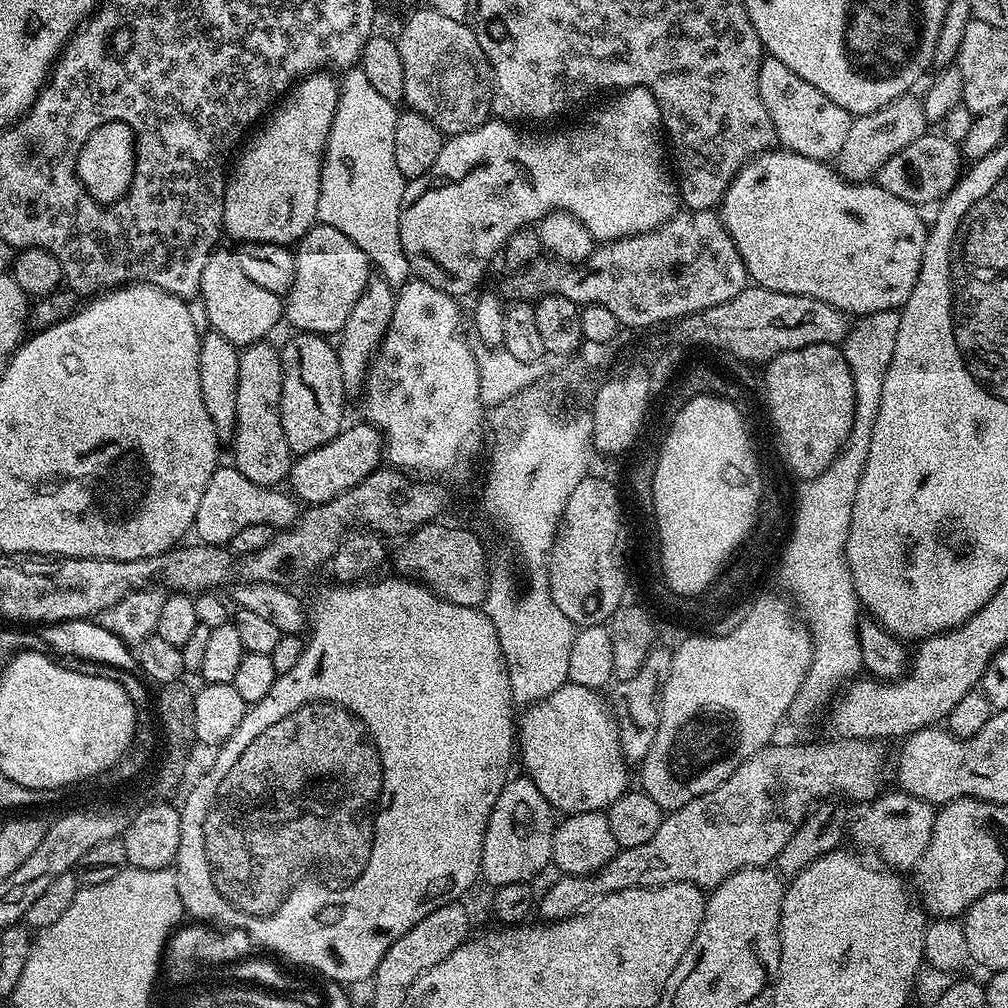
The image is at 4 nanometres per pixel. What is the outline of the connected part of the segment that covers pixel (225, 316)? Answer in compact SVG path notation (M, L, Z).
M224 246L217 247L210 258L206 258L198 296L204 299L201 301L206 310L208 328L222 334L222 338L228 339L237 350L267 341L276 323L284 316L281 297L270 294L270 290L253 282L242 270L235 251L227 252Z

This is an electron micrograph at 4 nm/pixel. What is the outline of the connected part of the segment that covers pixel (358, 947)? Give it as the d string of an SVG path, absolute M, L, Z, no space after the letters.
M396 574L391 575L385 580L368 578L363 582L337 583L335 585L337 588L326 589L313 602L312 608L310 604L310 631L306 636L302 658L298 658L298 663L286 674L276 677L274 686L270 686L270 694L266 694L266 698L262 698L262 702L249 707L246 718L242 718L242 726L238 726L238 730L234 730L232 737L225 744L220 745L218 751L213 755L217 756L213 758L212 765L205 770L204 777L189 790L188 797L185 798L184 804L182 803L180 808L182 838L174 861L174 871L178 878L178 894L182 898L185 913L189 917L193 916L191 918L193 921L212 926L216 920L224 920L224 924L237 924L240 928L248 928L248 932L252 932L252 936L260 936L260 940L264 940L264 944L272 944L272 954L277 957L285 956L292 964L301 964L304 968L313 968L314 971L321 972L325 981L336 981L345 986L356 984L359 980L371 981L376 974L378 962L382 962L386 950L390 950L390 946L394 946L394 942L398 942L398 938L402 938L402 934L406 934L406 930L410 930L410 926L418 926L418 922L422 922L422 918L426 918L426 914L430 914L442 906L463 901L477 887L476 879L479 881L482 876L480 863L482 862L482 846L486 838L488 819L494 810L494 802L498 802L498 794L502 794L504 785L510 779L508 767L511 766L512 760L514 764L514 733L517 731L518 724L514 716L512 720L514 701L510 690L510 678L506 670L502 646L498 642L498 634L494 630L494 622L490 622L490 618L480 608L467 608L451 604L438 598L431 590L417 581L401 578Z

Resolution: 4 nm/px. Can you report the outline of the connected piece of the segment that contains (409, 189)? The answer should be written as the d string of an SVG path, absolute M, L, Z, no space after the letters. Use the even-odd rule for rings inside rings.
M626 88L619 93L617 100L612 100L596 117L592 124L580 124L577 128L564 128L561 132L519 132L519 127L511 123L489 119L487 124L481 128L475 128L469 132L464 132L461 136L449 136L444 141L442 150L438 154L438 162L430 166L426 174L422 174L415 182L408 182L404 185L405 197L420 196L417 200L409 199L405 203L400 214L400 237L402 238L402 250L408 259L409 269L419 279L430 282L430 286L438 286L446 294L457 298L463 298L467 292L475 293L481 287L480 279L488 272L488 267L492 264L492 259L501 255L504 243L506 243L519 228L527 228L533 222L539 222L548 215L549 212L568 212L574 218L578 218L590 230L590 234L598 242L610 240L621 240L627 236L637 236L643 232L654 230L662 226L669 218L681 211L682 201L678 191L678 185L670 175L670 168L664 165L666 160L666 140L662 135L662 125L660 123L660 111L658 102L654 94L645 88Z

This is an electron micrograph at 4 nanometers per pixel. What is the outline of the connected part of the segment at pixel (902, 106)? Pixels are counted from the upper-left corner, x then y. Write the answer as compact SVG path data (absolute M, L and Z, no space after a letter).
M919 95L899 96L894 102L882 106L865 116L855 117L846 134L846 142L836 155L834 167L847 181L862 184L871 181L879 173L882 165L890 162L898 150L906 150L910 142L925 135L929 127L924 113L924 102Z

